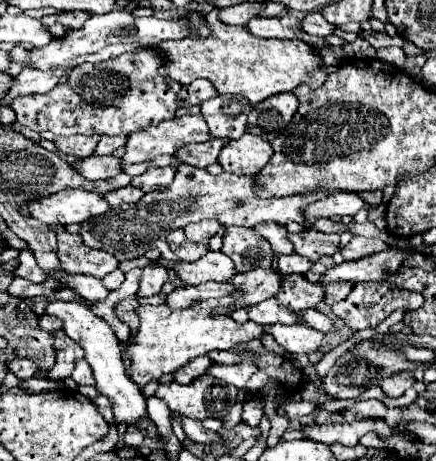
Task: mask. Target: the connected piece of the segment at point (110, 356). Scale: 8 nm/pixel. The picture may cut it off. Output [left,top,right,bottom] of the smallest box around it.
[45,300,147,426]

